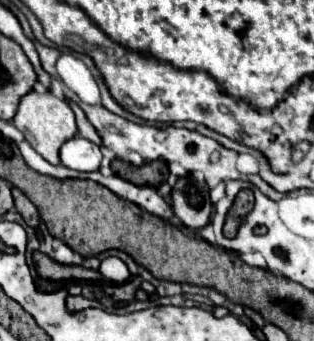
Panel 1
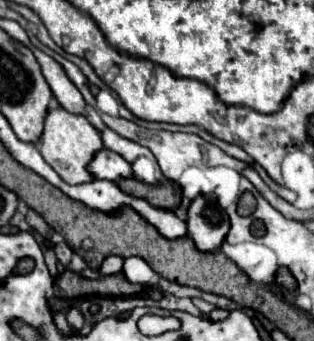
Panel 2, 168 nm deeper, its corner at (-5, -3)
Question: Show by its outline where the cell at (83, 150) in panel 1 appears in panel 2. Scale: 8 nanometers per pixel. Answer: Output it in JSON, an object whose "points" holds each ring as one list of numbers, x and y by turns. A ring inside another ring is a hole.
{"points":[[104,149,100,153,96,153,96,157,92,159,92,163,88,165,90,173,96,179,108,179,108,181,118,181,118,179,128,179,128,177,136,177,132,171,132,165,120,157,118,153]]}

